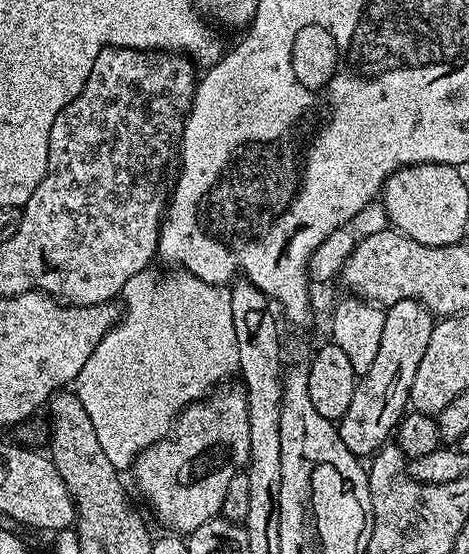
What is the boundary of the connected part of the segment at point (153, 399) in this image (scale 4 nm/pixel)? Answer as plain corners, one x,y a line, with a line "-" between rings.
149,269
140,271
127,281
120,294
120,298
125,299
123,314
103,341
95,345
95,353
87,357
89,369
82,369
75,380
75,394
83,401
83,409
87,409
91,425
95,425
99,445
118,473
128,472
139,452
165,438
184,407
204,399
210,391
224,384
232,371
234,374
238,370
239,347
231,315
230,288
208,283
180,269
160,283
151,272

